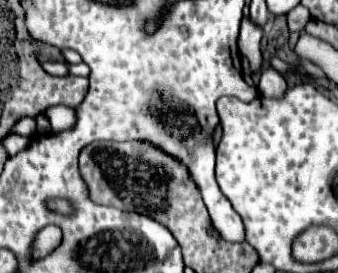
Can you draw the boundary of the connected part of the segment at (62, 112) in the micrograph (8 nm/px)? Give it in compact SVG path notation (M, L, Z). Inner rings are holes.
M53 106L47 110L47 116L51 122L51 132L55 132L55 134L73 128L77 122L75 108L69 108L69 106Z

